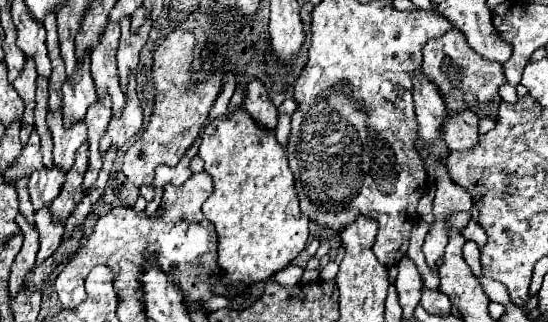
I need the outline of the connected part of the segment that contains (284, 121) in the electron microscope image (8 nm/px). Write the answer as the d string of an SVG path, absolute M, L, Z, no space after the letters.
M279 115L279 123L275 127L277 133L277 141L287 147L287 135L291 133L291 115Z

